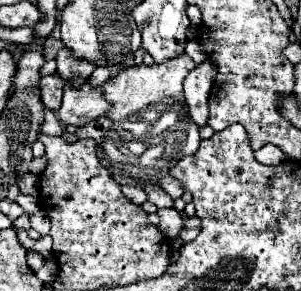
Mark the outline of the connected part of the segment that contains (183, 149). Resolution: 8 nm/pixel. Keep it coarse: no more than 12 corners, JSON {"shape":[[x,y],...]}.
{"shape":[[182,53],[104,83],[112,109],[80,127],[120,185],[156,185],[200,145]]}

